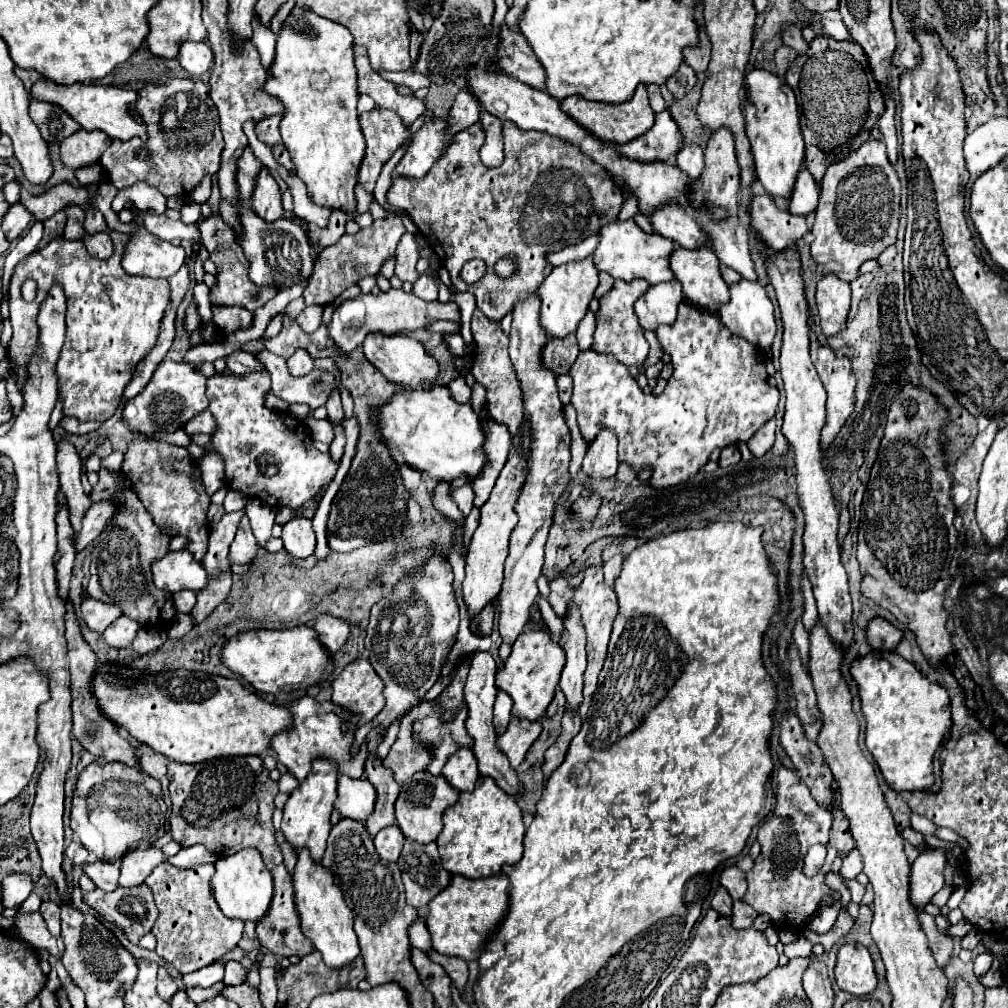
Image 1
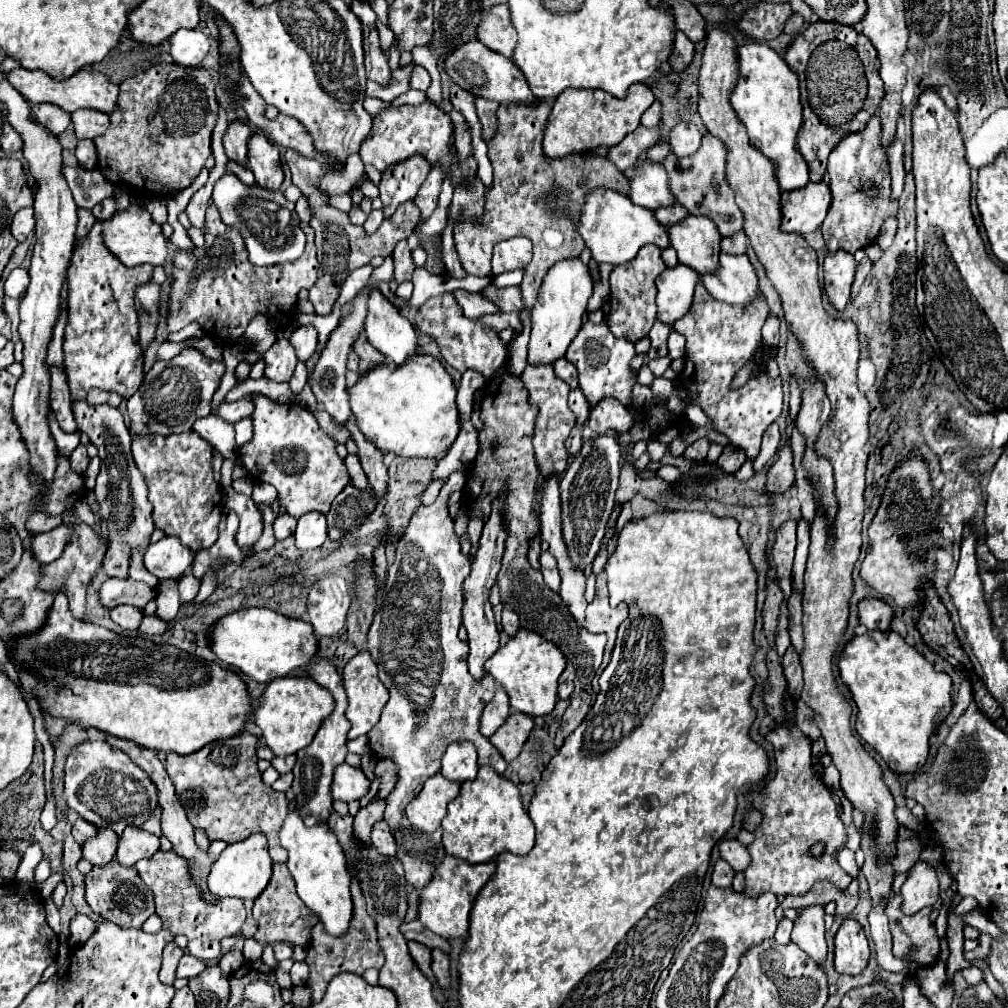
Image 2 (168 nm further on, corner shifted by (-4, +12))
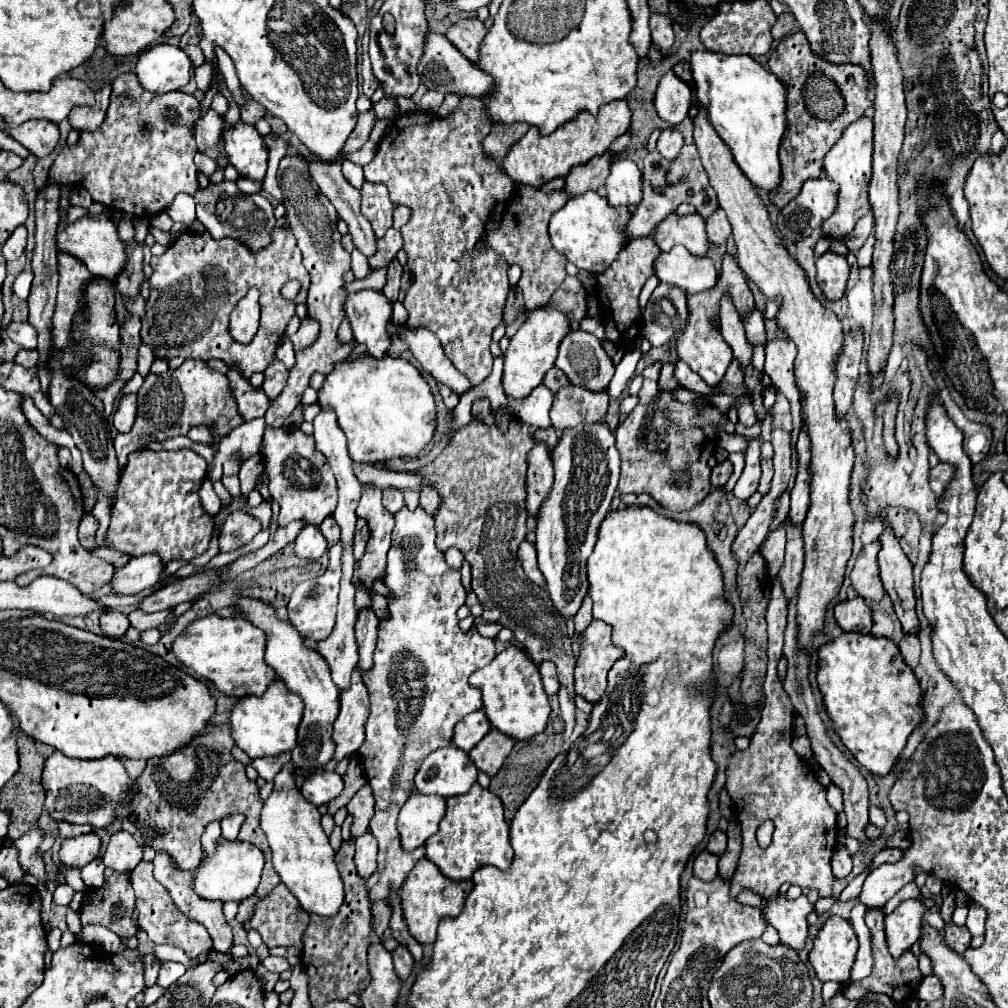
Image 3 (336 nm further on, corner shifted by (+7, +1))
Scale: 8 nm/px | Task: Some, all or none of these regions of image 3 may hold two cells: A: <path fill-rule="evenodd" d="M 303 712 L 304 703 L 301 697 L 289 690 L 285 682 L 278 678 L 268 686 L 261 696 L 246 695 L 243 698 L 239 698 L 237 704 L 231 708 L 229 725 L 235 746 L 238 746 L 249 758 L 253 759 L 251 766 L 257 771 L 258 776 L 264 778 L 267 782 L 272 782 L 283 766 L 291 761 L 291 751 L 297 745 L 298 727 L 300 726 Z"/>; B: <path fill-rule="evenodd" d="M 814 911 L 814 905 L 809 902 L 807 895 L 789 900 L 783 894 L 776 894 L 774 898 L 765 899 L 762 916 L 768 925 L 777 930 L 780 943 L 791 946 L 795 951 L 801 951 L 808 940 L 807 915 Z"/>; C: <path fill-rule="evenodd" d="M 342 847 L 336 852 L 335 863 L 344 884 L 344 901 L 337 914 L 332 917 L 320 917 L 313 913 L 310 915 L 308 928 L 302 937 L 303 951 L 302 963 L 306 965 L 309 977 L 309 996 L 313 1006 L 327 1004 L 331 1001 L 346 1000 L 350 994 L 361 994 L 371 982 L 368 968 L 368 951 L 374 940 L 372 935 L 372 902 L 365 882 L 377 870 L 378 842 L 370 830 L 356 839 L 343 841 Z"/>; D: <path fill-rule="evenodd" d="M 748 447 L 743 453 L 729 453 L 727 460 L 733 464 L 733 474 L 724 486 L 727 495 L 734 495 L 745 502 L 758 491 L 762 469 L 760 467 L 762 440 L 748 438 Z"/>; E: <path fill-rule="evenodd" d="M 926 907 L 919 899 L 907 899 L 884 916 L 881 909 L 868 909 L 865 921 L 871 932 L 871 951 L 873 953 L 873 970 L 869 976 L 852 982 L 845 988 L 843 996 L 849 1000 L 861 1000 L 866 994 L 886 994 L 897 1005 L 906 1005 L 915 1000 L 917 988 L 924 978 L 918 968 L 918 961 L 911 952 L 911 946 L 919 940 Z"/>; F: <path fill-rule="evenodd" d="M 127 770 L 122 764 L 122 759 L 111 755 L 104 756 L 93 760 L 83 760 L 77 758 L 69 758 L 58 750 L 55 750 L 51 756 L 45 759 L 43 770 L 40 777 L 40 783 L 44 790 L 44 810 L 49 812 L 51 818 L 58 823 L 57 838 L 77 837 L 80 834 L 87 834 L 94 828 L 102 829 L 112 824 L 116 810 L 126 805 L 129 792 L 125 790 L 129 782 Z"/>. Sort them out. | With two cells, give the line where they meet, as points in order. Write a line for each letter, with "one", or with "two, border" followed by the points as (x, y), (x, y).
A: two, border (290, 752), (277, 753), (271, 756), (259, 756), (253, 759)
B: one
C: two, border (354, 839), (353, 862), (355, 871), (366, 880)
D: two, border (744, 454), (744, 467), (734, 484), (733, 493)
E: two, border (884, 916), (883, 931), (888, 953), (896, 959), (906, 950), (910, 951)
F: two, border (58, 823), (61, 820), (77, 824), (86, 822), (93, 828)

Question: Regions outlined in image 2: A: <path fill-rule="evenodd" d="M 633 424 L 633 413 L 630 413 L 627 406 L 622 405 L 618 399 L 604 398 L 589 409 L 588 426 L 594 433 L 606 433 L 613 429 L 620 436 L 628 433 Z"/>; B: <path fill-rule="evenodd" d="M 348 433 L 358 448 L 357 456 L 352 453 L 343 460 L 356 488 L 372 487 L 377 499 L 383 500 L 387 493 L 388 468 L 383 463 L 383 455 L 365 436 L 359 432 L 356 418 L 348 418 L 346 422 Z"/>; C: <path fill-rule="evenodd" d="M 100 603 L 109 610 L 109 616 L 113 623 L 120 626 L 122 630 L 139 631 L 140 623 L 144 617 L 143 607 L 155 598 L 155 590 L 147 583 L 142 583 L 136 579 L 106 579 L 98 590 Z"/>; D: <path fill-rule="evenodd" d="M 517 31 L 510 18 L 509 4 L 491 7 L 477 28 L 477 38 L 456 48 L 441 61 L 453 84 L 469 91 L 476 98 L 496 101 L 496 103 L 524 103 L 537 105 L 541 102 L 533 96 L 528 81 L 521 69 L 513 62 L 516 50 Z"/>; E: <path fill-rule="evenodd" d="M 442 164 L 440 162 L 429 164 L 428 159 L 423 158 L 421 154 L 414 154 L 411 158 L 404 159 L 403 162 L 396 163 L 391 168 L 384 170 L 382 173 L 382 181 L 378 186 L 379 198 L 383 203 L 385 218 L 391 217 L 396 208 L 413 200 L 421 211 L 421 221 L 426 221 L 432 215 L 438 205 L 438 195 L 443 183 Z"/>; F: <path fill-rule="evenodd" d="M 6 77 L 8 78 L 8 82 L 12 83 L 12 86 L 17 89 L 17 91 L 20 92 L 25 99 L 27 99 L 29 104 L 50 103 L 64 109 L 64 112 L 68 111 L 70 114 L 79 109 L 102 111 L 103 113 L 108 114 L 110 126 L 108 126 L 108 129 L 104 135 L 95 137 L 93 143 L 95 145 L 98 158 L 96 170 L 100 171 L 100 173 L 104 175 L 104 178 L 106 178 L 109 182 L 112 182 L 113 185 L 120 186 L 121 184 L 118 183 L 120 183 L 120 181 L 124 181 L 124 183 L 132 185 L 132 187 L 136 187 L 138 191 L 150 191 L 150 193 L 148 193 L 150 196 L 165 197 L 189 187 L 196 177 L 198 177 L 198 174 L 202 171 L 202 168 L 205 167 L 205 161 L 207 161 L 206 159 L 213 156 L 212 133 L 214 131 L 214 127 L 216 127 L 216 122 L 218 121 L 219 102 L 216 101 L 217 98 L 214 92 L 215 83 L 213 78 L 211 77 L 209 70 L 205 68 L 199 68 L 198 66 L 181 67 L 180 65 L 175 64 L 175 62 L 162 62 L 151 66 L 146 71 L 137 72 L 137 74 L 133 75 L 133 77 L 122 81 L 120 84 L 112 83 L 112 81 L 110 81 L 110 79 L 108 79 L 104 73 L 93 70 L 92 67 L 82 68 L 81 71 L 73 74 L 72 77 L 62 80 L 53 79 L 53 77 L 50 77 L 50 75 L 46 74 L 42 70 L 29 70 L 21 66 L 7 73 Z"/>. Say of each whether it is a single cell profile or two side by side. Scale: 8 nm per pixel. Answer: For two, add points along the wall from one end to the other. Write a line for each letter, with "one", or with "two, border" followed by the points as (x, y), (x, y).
A: one
B: two, border (357, 456), (362, 470), (368, 484)
C: two, border (108, 609), (122, 604), (129, 604), (141, 609)
D: two, border (476, 38), (499, 54), (512, 59)
E: two, border (430, 165), (430, 169), (413, 200)
F: two, border (119, 84), (118, 106), (109, 116)

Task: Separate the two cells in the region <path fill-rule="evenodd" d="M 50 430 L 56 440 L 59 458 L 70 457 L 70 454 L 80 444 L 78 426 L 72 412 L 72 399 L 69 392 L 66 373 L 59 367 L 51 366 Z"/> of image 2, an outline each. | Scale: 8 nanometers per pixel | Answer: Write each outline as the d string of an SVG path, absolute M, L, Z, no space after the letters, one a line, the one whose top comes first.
M51 366L51 393L50 403L52 414L65 433L77 434L78 426L72 412L72 399L69 392L66 373L59 367Z
M52 413L50 414L50 430L52 430L52 435L56 440L59 458L68 459L72 451L80 444L80 436L62 431Z

